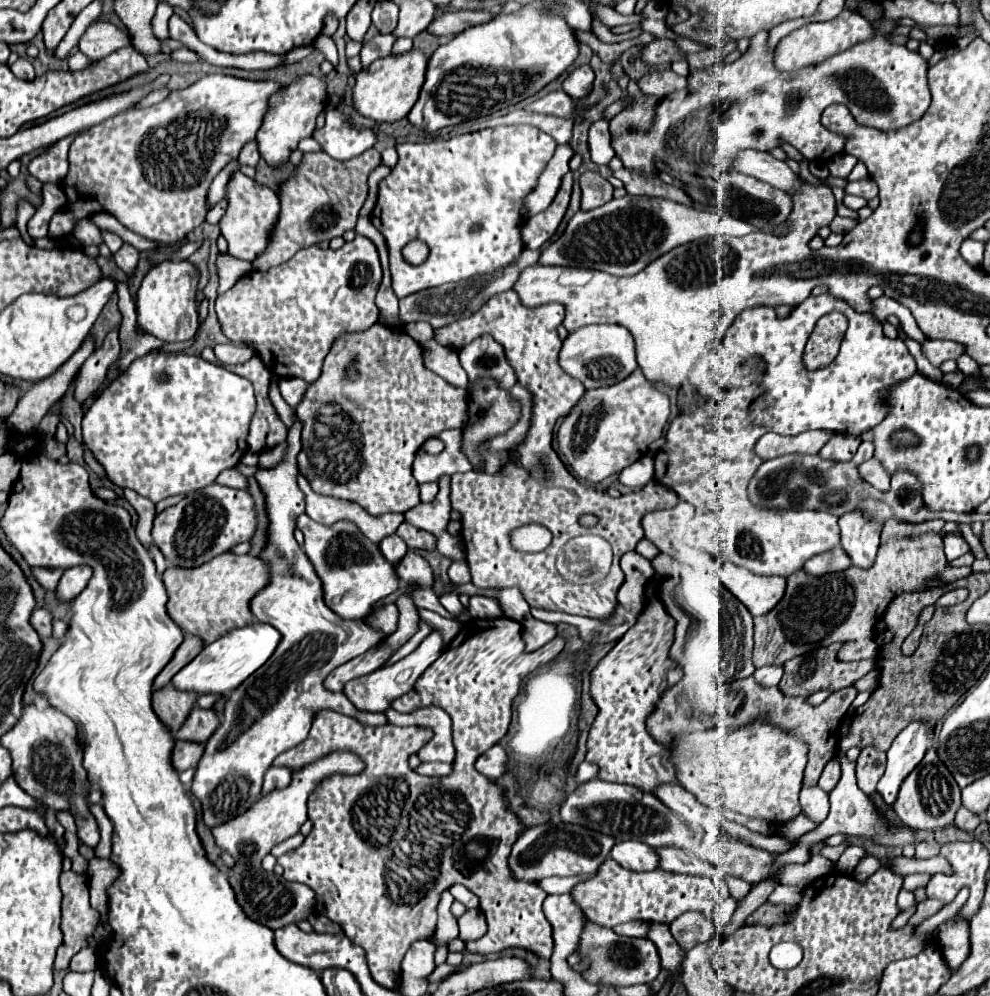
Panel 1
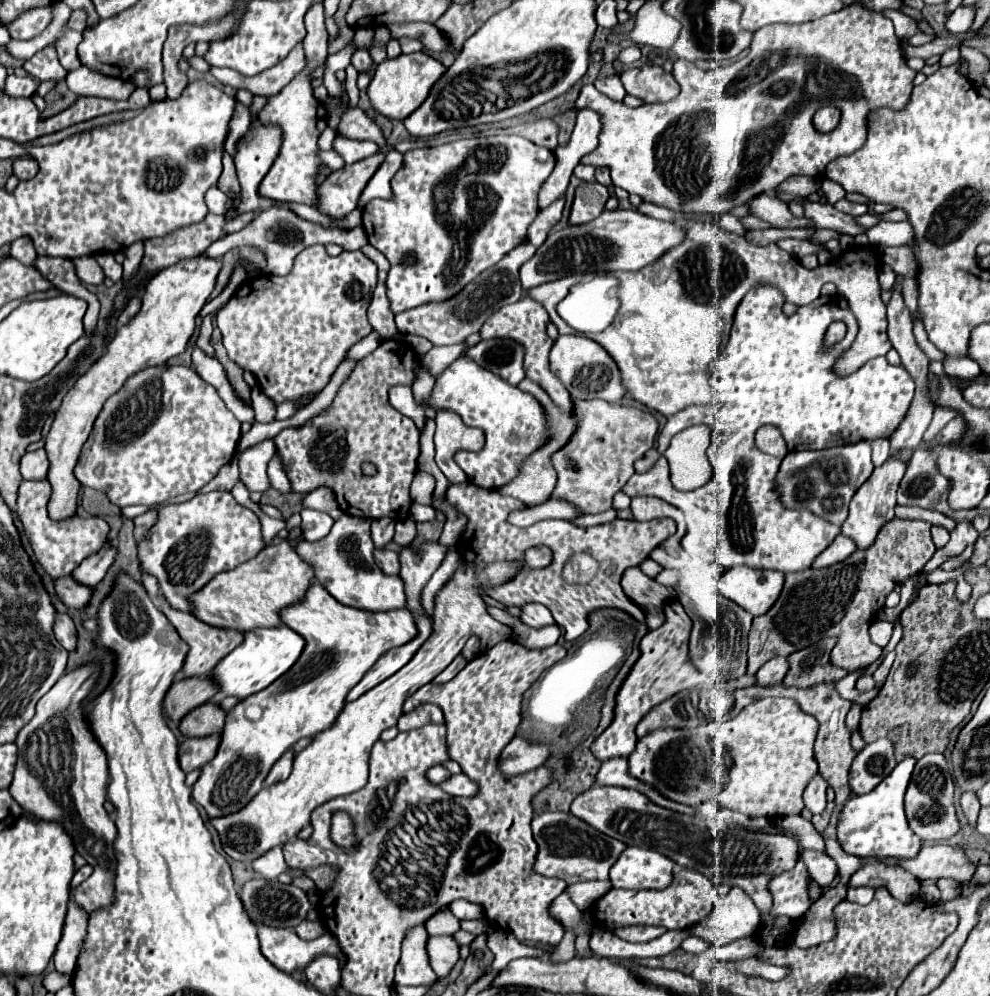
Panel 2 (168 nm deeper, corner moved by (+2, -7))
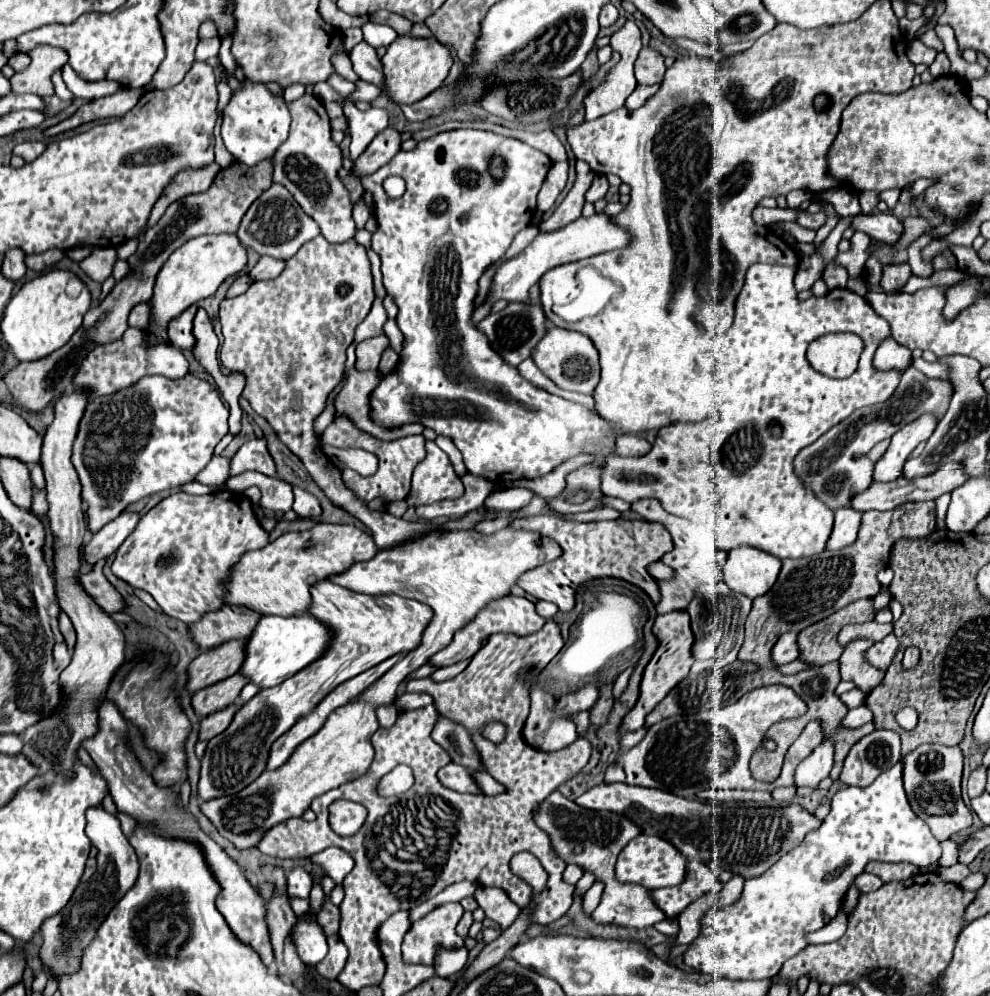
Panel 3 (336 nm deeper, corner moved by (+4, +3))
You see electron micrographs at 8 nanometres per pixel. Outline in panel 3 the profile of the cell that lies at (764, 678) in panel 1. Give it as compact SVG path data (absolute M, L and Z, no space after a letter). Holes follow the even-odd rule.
M782 634L780 640L772 648L772 662L774 664L788 664L796 660L798 654L798 644L796 644L796 634Z

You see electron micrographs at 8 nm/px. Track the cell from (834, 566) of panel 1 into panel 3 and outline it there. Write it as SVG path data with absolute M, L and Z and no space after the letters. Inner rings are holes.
M844 508L844 510L836 510L834 514L836 514L834 528L826 542L826 550L840 550L840 548L852 544L856 540L858 528L860 528L860 512L858 510Z

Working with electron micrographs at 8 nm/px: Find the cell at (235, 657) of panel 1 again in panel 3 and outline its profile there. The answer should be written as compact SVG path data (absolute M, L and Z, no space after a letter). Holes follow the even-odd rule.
M310 614L300 616L262 616L256 624L254 632L246 640L244 646L244 662L240 666L240 674L254 682L258 688L272 688L308 666L322 654L330 644L330 632L322 622L314 620Z

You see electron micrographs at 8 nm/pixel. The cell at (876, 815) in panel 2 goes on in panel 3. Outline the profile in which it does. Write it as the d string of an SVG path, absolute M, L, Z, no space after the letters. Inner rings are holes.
M902 762L882 772L866 788L842 788L832 798L832 808L822 826L810 832L800 846L782 856L760 878L748 878L740 900L724 910L704 916L702 932L684 954L684 964L714 978L762 980L774 978L780 966L808 946L804 934L828 922L854 876L870 860L912 862L936 870L938 840L912 812L902 784Z

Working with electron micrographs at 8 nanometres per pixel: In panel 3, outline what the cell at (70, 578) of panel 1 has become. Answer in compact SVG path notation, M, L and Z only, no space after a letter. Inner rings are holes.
M122 512L116 520L108 522L104 528L92 534L90 542L84 546L84 560L94 566L98 560L104 560L112 556L120 544L128 538L128 534L136 528L140 520L140 514L132 512Z

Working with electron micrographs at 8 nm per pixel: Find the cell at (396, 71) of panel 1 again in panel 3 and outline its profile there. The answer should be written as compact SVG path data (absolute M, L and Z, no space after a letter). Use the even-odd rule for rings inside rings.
M398 36L380 58L384 72L384 94L394 104L414 104L416 100L430 94L430 90L438 88L452 66L450 52L436 38L410 38Z

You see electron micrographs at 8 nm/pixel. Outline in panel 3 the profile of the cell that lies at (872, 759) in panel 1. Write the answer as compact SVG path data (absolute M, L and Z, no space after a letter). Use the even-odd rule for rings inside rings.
M874 730L852 746L840 780L848 786L868 786L878 774L900 760L900 736L894 730Z

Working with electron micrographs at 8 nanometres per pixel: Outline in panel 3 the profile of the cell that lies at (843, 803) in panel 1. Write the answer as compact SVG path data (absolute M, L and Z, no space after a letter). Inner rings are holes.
M960 863L948 868L940 866L936 872L941 879L957 884L960 884L971 873L968 866Z

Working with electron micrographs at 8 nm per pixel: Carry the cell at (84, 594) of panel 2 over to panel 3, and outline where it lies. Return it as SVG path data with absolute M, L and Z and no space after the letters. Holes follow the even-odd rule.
M105 559L100 560L94 566L92 572L82 574L80 576L80 586L84 588L84 592L104 610L104 612L118 612L124 608L124 600L122 596L116 592L116 588L106 580L103 567Z

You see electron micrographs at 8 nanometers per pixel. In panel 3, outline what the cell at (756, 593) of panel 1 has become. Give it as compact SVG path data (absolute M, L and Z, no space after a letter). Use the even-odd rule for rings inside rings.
M740 546L728 552L728 560L722 568L722 580L734 592L748 598L764 596L776 582L780 572L780 558L760 552L756 548Z

